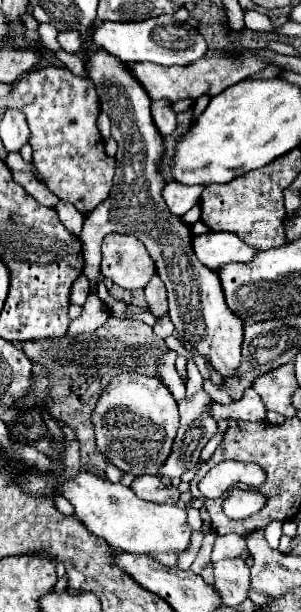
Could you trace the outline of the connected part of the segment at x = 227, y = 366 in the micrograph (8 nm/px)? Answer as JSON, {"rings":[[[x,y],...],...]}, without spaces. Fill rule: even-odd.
{"rings":[[[92,50],[88,52],[86,70],[90,80],[96,84],[100,96],[102,112],[112,120],[112,138],[118,142],[116,150],[116,174],[110,196],[88,216],[84,222],[80,240],[84,254],[84,274],[90,280],[90,292],[98,292],[100,284],[100,244],[106,234],[130,234],[136,236],[148,248],[156,272],[166,284],[170,302],[170,320],[176,332],[202,356],[210,360],[214,370],[222,378],[238,376],[238,366],[242,362],[242,320],[228,310],[224,304],[224,292],[214,270],[200,264],[192,252],[192,232],[190,226],[182,224],[178,216],[172,216],[164,204],[162,188],[164,180],[160,176],[158,160],[162,156],[162,136],[154,126],[150,116],[150,98],[136,84],[136,78],[108,52]]]}

